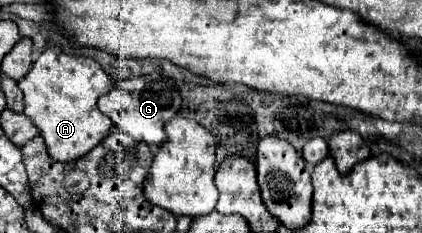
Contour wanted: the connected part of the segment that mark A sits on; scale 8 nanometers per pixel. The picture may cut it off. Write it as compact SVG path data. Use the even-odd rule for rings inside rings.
M57 45L49 47L35 59L25 79L19 81L19 89L23 91L23 115L39 129L53 161L67 163L83 157L105 139L113 125L113 121L97 109L97 99L109 93L113 83L95 59L65 55Z

